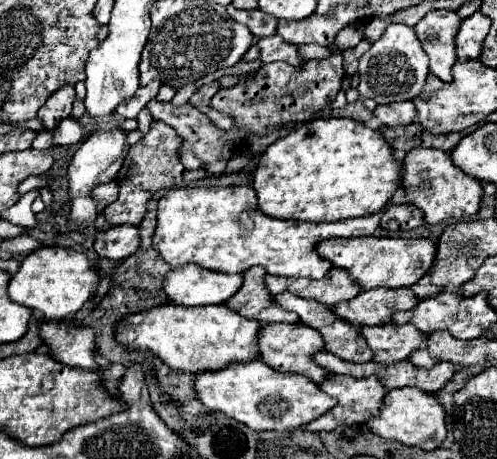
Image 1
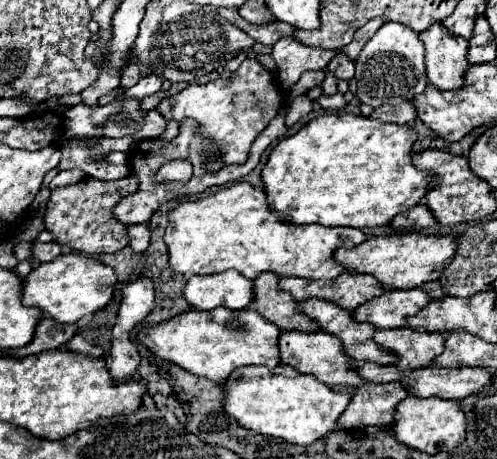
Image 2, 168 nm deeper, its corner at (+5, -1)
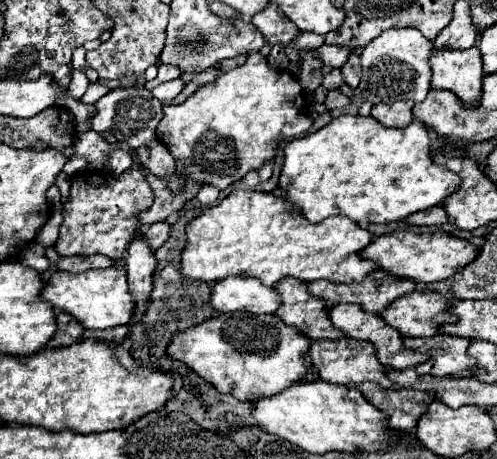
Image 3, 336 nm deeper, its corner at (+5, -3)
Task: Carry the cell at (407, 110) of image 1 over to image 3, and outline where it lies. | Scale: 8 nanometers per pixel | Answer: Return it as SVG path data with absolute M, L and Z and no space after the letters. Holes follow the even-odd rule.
M394 102L394 104L376 104L372 108L372 116L384 124L384 126L394 126L394 128L402 128L408 126L412 122L412 106L414 102Z

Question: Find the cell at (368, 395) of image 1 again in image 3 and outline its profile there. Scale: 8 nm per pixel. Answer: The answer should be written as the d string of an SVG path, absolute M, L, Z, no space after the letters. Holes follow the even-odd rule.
M362 382L354 386L360 390L368 402L372 402L376 408L390 414L390 426L394 430L412 430L416 428L420 414L424 414L434 400L430 392L418 392L412 389L388 389L380 388L376 382Z

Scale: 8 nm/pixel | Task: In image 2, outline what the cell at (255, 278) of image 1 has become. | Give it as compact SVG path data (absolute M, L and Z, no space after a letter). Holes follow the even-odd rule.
M262 272L254 280L254 298L246 310L260 312L268 322L276 324L280 330L300 330L314 332L320 330L318 324L298 312L298 302L278 288L278 276L274 272Z

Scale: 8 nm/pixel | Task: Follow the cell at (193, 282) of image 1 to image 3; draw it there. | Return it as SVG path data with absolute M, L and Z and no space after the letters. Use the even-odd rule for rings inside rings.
M226 278L212 286L212 306L218 312L274 314L282 304L276 288L264 286L258 278Z

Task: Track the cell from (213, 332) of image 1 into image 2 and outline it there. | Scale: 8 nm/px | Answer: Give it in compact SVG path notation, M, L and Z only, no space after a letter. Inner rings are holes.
M214 308L212 312L188 310L160 324L148 326L138 332L138 342L144 344L158 358L178 364L180 368L204 376L212 382L224 384L228 374L238 366L264 364L274 368L280 364L276 340L280 336L280 328L264 320L254 310L230 310L230 308Z

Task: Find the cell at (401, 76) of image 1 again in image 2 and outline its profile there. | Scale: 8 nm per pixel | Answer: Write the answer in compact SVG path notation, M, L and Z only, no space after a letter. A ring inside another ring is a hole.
M386 22L362 48L356 58L356 96L360 102L370 104L372 108L384 104L402 104L414 100L426 86L426 70L424 70L424 44L418 38L418 32L410 30L398 22Z

